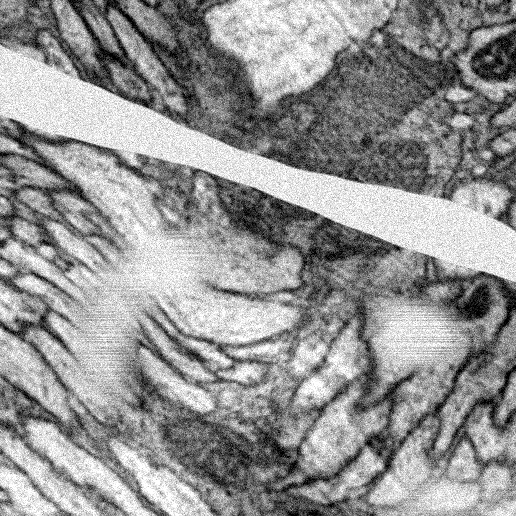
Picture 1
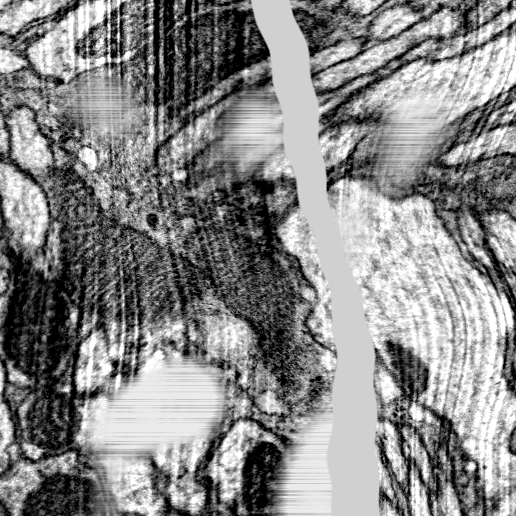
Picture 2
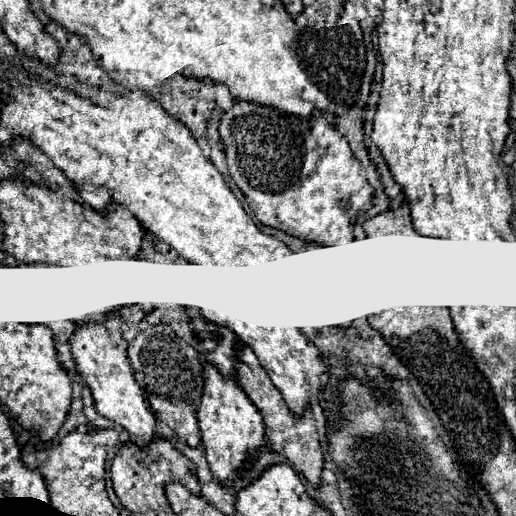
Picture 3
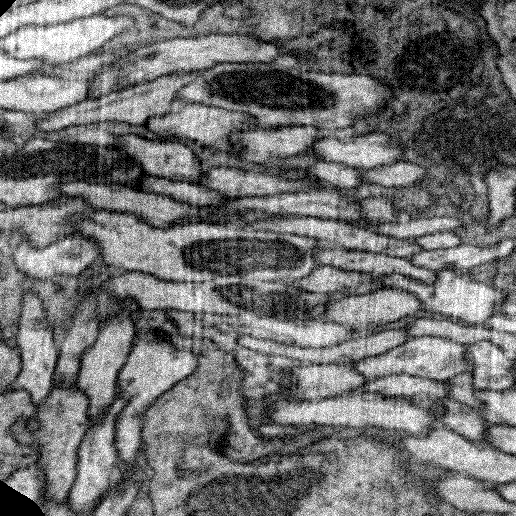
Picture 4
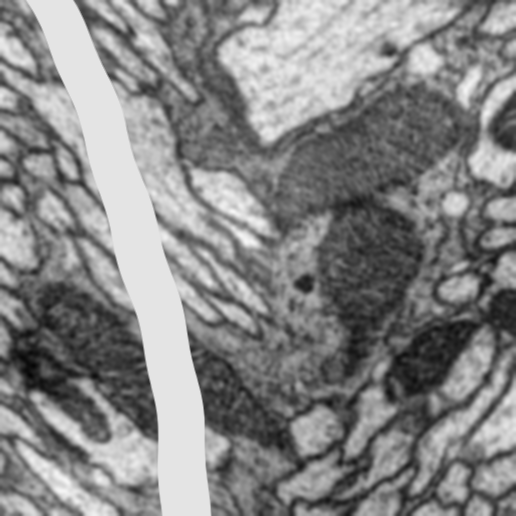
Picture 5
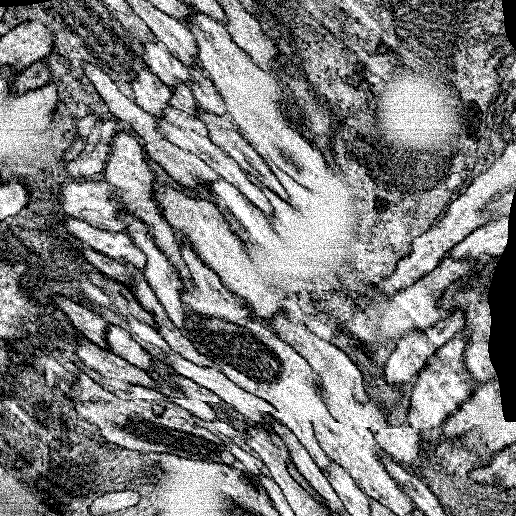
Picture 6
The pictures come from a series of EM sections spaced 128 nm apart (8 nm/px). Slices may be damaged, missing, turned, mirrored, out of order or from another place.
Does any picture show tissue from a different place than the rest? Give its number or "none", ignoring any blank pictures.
3

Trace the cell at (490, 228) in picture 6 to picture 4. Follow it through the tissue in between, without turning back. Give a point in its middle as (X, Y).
(97, 458)

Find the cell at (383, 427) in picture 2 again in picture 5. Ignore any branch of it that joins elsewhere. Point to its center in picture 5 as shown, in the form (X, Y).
(504, 16)

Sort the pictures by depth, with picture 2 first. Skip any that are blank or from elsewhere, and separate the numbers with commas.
2, 5, 1, 4, 6

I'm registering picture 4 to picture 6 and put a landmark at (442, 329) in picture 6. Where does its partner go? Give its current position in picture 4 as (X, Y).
(60, 412)

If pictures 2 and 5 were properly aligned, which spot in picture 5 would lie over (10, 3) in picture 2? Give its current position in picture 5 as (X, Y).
(75, 515)

